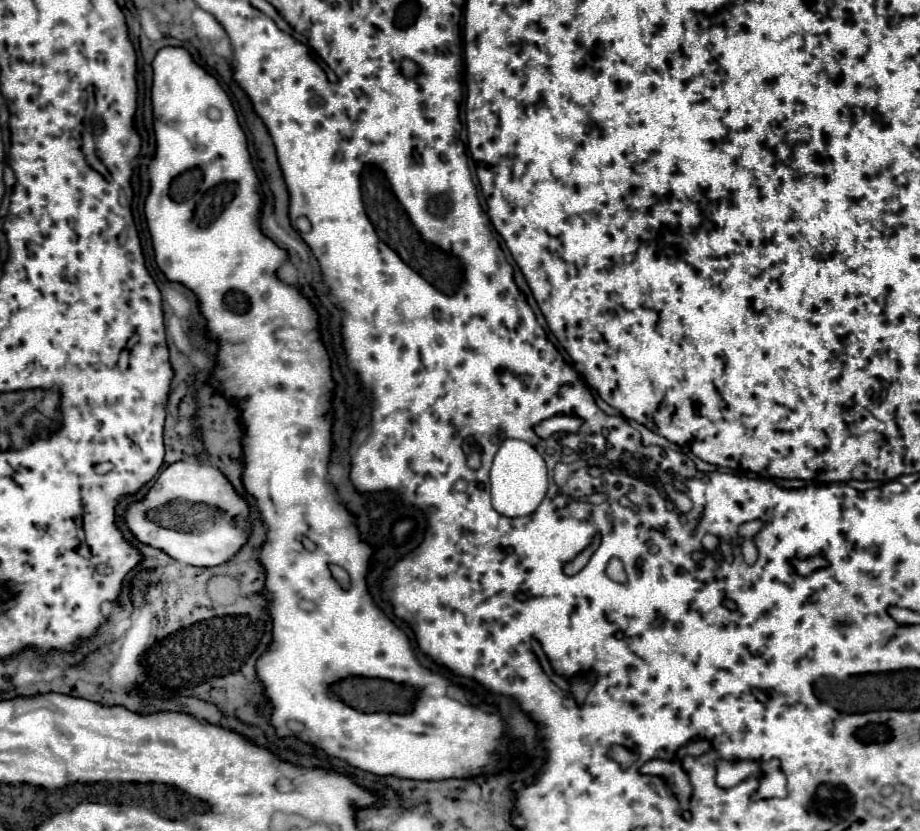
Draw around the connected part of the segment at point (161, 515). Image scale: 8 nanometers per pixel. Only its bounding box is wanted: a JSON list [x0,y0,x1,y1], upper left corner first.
[126,462,252,568]

